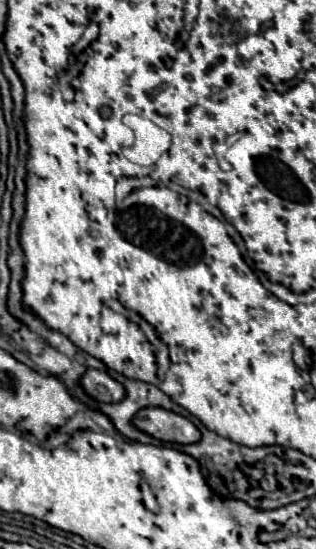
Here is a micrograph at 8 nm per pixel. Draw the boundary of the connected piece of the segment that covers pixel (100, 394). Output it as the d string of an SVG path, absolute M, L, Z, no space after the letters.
M87 369L87 373L81 379L81 385L91 397L103 403L119 403L125 399L125 387L113 377L109 377L105 371Z

